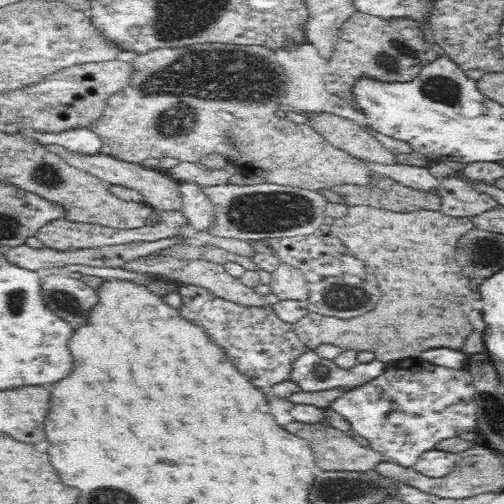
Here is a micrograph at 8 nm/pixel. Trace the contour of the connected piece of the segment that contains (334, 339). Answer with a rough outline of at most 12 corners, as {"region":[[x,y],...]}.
{"region":[[347,207],[328,234],[379,282],[374,310],[309,312],[311,349],[381,362],[459,349],[474,286],[469,218]]}

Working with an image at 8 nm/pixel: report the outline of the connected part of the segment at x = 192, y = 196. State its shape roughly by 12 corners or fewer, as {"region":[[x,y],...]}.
{"region":[[179,183],[180,211],[195,232],[216,222],[200,184]]}

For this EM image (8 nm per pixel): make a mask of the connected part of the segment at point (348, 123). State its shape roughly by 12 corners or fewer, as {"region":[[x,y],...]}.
{"region":[[322,111],[293,117],[344,152],[382,164],[394,156],[371,132]]}

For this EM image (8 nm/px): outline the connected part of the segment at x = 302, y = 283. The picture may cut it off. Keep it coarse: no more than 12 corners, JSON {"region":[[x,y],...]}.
{"region":[[278,264],[271,292],[280,299],[304,301],[307,282],[300,269]]}

